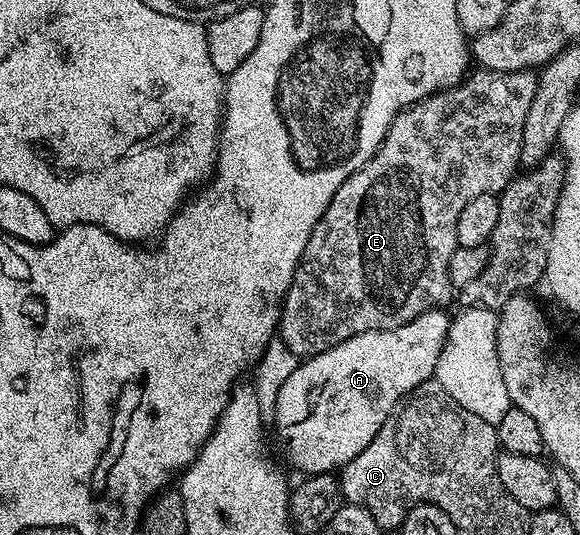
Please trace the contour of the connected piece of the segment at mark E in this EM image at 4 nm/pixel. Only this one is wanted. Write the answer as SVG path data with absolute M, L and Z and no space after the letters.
M479 68L468 73L466 79L457 86L450 86L438 94L431 94L421 99L415 106L408 106L393 120L385 140L377 148L377 152L366 162L333 196L329 208L317 220L313 232L309 236L309 244L305 244L305 252L295 269L295 275L287 289L287 296L283 299L281 317L277 327L278 337L297 356L320 354L361 332L370 330L392 330L401 324L413 321L427 310L446 307L447 301L453 298L453 287L449 280L449 260L459 246L457 240L457 216L461 216L461 208L473 200L473 196L501 192L516 177L520 169L519 152L521 150L521 132L525 124L525 116L529 112L529 104L539 87L539 79L530 70L488 70Z

